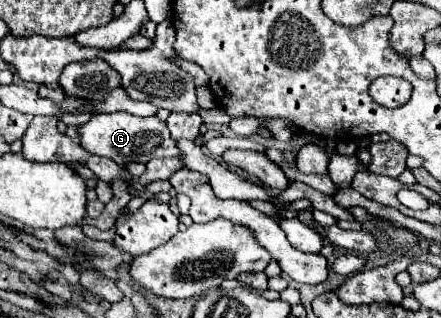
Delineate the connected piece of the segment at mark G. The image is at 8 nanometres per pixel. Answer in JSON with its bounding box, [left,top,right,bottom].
[77,112,179,166]

